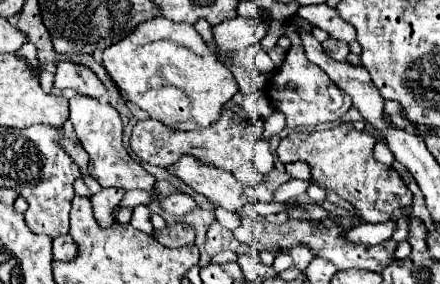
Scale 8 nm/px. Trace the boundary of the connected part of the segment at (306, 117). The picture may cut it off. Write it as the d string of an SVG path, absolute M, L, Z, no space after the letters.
M288 25L286 37L292 41L292 47L280 71L278 69L274 71L266 91L272 107L286 115L286 123L290 129L316 127L320 123L330 123L340 119L352 107L352 99L348 99L348 95L344 95L344 91L340 91L336 83L332 83L332 79L328 79L324 71L320 71L320 67L308 61L308 57L304 55L304 47L300 47L300 37L296 35L294 25Z

